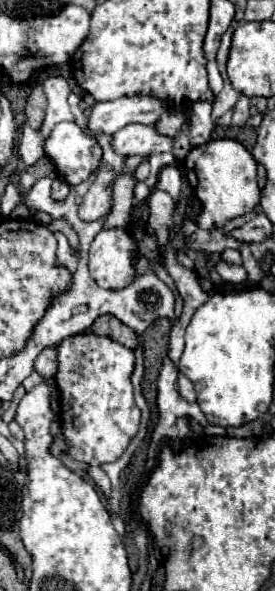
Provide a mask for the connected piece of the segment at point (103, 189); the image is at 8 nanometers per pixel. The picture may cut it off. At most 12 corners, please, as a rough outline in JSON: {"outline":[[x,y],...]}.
{"outline":[[99,171],[79,205],[83,221],[97,221],[111,205],[115,175]]}

